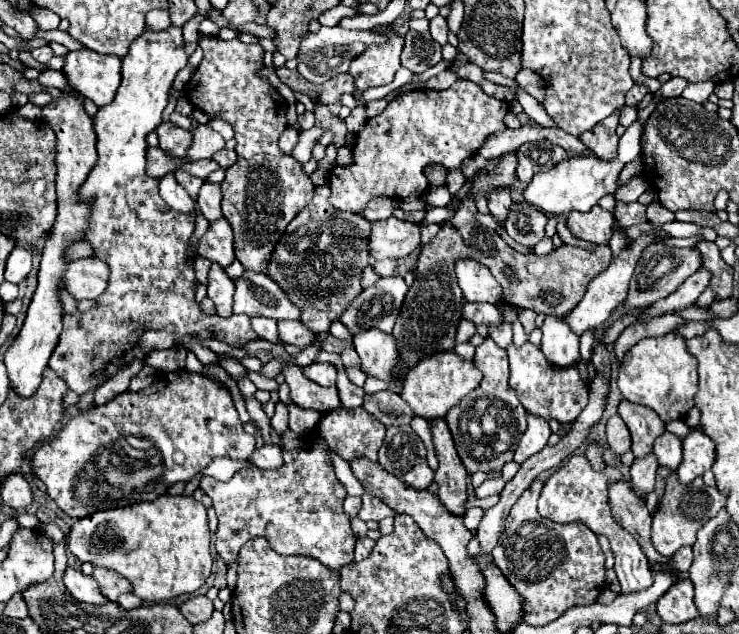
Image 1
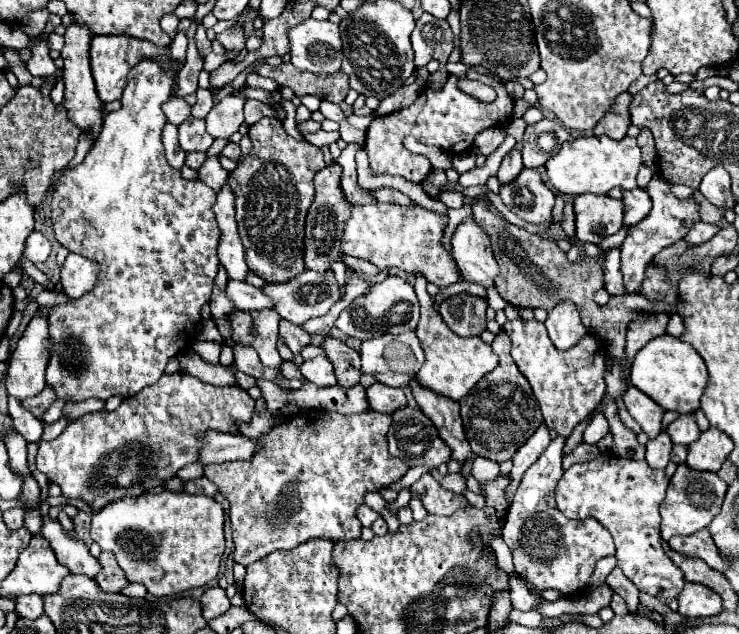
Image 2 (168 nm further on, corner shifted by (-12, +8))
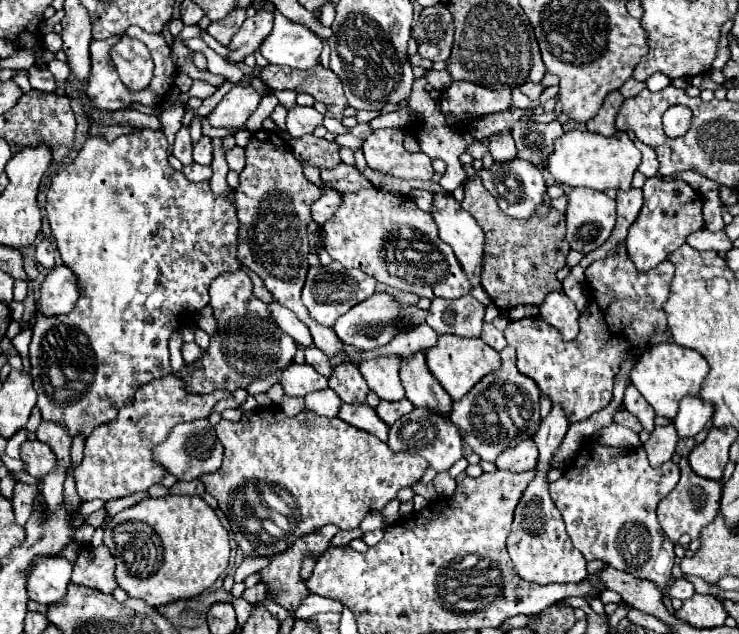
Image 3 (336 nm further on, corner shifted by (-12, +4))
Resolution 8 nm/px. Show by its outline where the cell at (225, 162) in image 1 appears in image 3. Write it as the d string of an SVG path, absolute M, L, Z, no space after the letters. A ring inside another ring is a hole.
M234 147L234 149L230 149L230 151L226 151L226 161L228 161L228 165L230 165L230 169L232 171L242 171L244 169L244 165L246 165L246 159L244 159L244 149L242 147Z

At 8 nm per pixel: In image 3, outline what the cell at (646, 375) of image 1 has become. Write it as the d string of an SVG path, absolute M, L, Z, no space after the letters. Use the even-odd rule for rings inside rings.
M660 343L660 345L652 345L640 355L640 359L636 361L630 373L630 381L644 395L644 399L654 407L656 415L674 419L680 401L688 395L696 397L700 393L702 383L708 377L708 371L710 371L708 363L694 349L684 349L676 343Z

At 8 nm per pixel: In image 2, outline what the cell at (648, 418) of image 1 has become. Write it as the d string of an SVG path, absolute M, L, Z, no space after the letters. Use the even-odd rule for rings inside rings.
M634 385L626 389L622 399L626 403L628 413L642 425L642 431L650 439L654 439L662 431L664 409L660 409L660 405L656 405L646 393L640 393L640 389L636 389Z

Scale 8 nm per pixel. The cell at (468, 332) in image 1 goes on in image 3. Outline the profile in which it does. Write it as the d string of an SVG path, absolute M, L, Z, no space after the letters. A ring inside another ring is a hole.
M470 293L460 299L434 299L426 323L436 333L454 333L460 337L480 337L486 307Z

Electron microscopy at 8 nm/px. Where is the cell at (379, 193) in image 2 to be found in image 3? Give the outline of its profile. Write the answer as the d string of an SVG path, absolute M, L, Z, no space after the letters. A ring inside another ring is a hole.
M340 163L336 169L322 171L322 181L340 193L352 193L372 187L372 183L364 177L362 171L358 171L358 167L346 163Z

